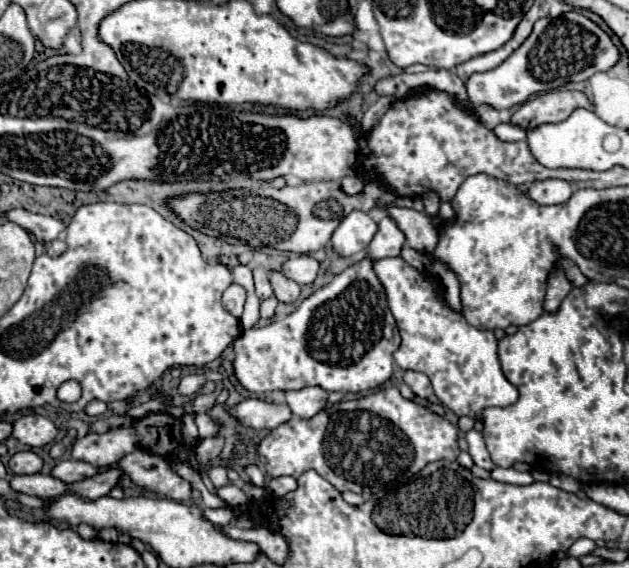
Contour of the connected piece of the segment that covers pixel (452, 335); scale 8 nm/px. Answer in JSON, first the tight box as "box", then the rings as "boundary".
{"box":[373,256,519,418],"boundary":[[[401,256],[395,258],[383,258],[373,262],[373,272],[381,280],[387,296],[389,310],[395,316],[397,330],[401,334],[401,346],[393,354],[395,362],[403,370],[417,370],[429,376],[435,396],[451,410],[455,416],[469,416],[469,418],[481,418],[481,412],[489,406],[511,406],[517,402],[519,394],[517,388],[503,376],[499,358],[497,358],[497,338],[491,330],[477,330],[469,326],[463,318],[463,314],[453,312],[445,302],[437,298],[437,286],[433,280],[425,278],[425,274],[417,272],[415,268],[407,266]]]}

